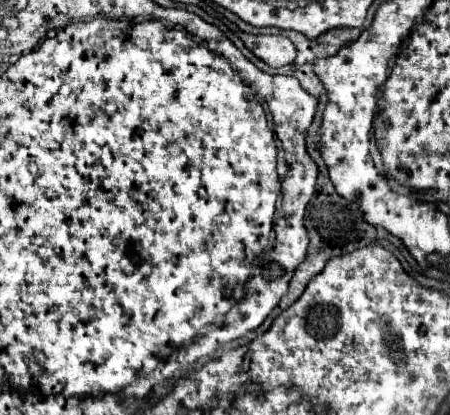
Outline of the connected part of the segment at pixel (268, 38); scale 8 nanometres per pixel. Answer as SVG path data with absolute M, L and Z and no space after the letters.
M236 29L236 33L240 35L242 43L264 63L268 63L270 67L284 67L290 65L296 57L296 47L294 43L284 37L284 35L250 35L250 33L240 33Z

